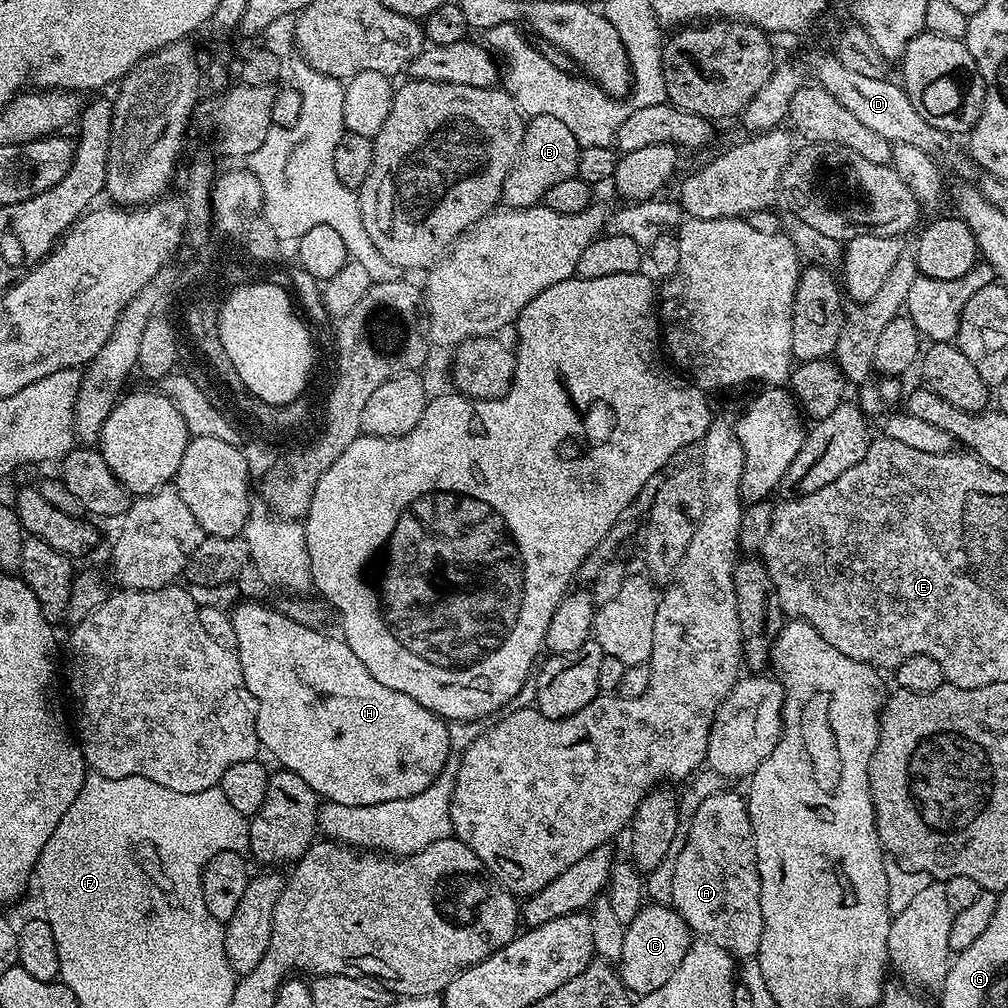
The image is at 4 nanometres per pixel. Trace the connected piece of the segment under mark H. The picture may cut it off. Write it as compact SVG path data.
M245 599L231 609L230 615L234 622L234 632L238 634L238 642L234 649L236 656L242 662L242 678L246 678L246 686L256 700L256 729L260 739L261 749L269 752L277 760L281 769L298 774L306 786L315 790L317 796L330 804L342 806L374 806L378 802L394 802L398 798L414 798L414 794L422 794L426 786L430 786L439 778L441 772L449 767L448 752L453 751L452 739L448 737L448 724L441 720L422 702L414 702L410 694L402 694L398 690L390 690L390 686L382 686L362 662L358 662L358 654L350 650L350 646L339 635L327 636L324 630L311 624L299 624L291 620L287 611L275 612L264 604L255 604L254 601Z

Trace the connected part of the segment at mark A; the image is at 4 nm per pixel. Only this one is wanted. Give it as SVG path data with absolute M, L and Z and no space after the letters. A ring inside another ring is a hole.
M732 790L711 795L699 806L686 831L688 837L674 869L671 907L700 940L722 946L734 958L755 957L764 919L747 799Z

